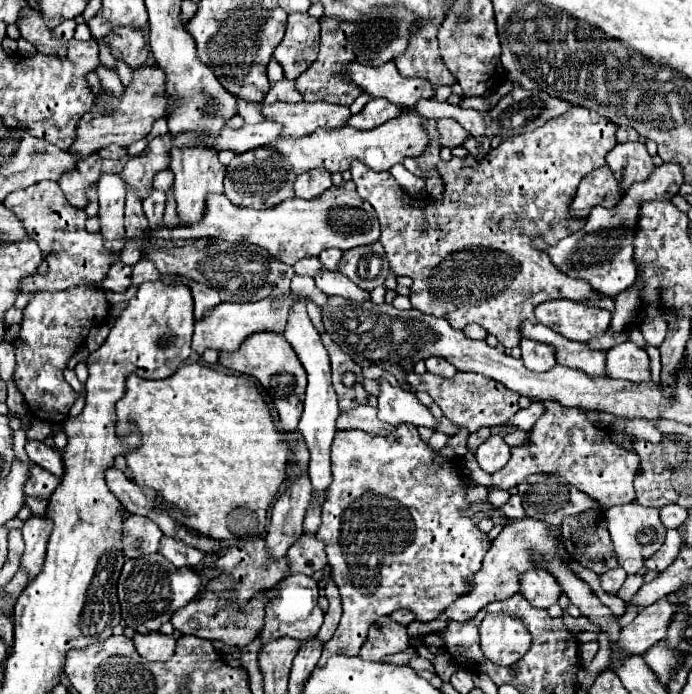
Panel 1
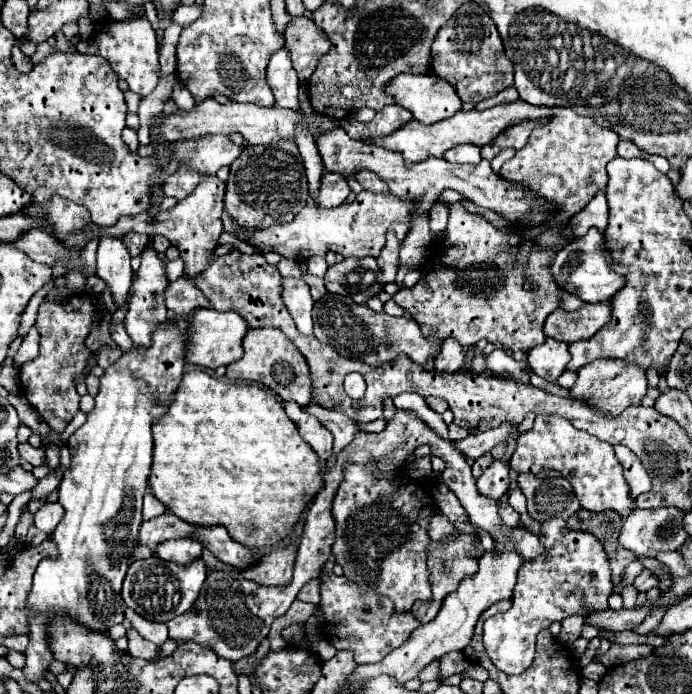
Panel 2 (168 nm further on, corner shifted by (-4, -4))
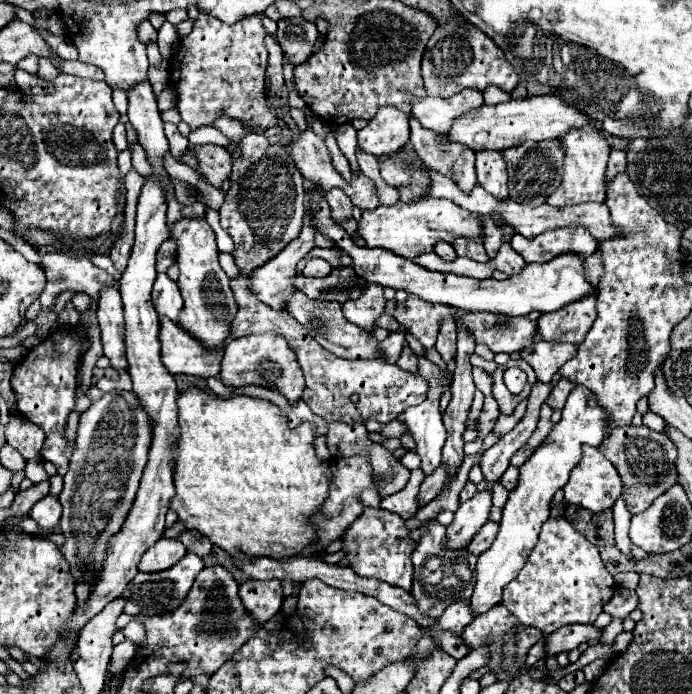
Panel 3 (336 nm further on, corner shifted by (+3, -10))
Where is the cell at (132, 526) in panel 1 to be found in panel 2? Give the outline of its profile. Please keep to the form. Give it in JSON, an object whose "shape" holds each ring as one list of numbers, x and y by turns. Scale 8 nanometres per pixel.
{"shape":[[161,514,151,520,143,520,139,530,139,546,155,550,161,542,169,538,185,538,191,534,191,524,179,520,173,514]]}

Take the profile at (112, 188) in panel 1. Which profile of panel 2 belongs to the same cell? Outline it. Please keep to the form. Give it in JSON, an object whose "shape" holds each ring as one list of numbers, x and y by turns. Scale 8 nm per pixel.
{"shape":[[103,236,99,240,97,276,105,280,105,284,113,292,117,306,123,306,133,282,133,270,129,262,131,254,121,236]]}

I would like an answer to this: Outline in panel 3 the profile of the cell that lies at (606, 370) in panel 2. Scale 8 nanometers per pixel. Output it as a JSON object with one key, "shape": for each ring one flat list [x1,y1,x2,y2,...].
{"shape":[[576,386,572,394,568,396,560,422,548,434,548,440,544,440,544,444,520,468,518,486,510,492,508,502,502,510,504,516,500,522,498,536,492,548,478,558,478,580,474,586,474,594,470,598,470,608,474,616,480,616,488,612,492,606,500,604,504,586,510,584,518,576,532,548,536,546,542,524,550,518,550,502,556,490,566,486,572,468,582,460,582,446,584,444,594,448,600,446,606,424,608,424,608,418,604,416,604,410,596,404,596,396,592,396,588,388]]}

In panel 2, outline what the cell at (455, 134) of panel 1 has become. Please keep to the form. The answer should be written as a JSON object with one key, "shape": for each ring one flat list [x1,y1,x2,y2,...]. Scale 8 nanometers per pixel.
{"shape":[[457,144,451,150,447,150,447,154,443,158,447,162,455,162,455,164,475,164,475,162,481,162,479,148,475,144]]}

